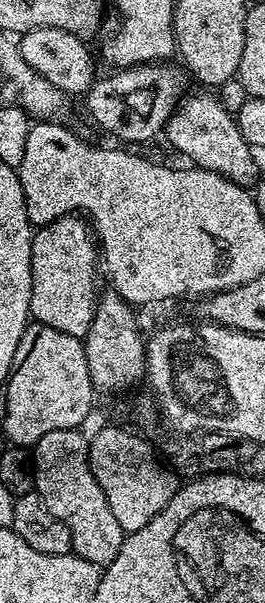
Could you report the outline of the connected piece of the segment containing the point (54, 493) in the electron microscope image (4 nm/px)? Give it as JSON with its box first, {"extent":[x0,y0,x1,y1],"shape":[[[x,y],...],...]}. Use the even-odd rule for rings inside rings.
{"extent":[33,429,125,567],"shape":[[[66,429],[49,431],[49,435],[42,437],[33,446],[33,453],[35,453],[35,461],[33,457],[33,489],[40,500],[43,501],[49,515],[63,526],[66,540],[68,542],[71,540],[70,552],[91,565],[106,567],[117,555],[117,551],[121,551],[121,543],[125,534],[121,523],[117,523],[117,515],[113,515],[106,499],[99,492],[99,487],[95,483],[95,478],[91,475],[90,468],[79,469],[78,463],[75,462],[75,453],[71,450],[71,441],[67,437],[70,436]]]}

